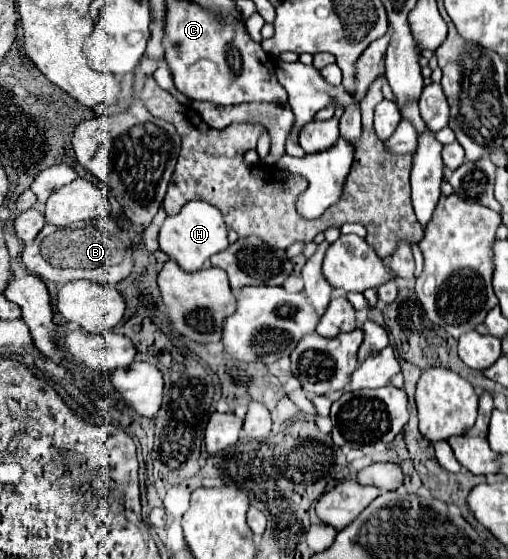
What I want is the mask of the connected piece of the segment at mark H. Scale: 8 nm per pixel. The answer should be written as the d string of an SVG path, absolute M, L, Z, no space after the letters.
M196 199L186 203L178 215L166 217L160 229L160 249L168 257L176 259L176 263L190 273L206 267L210 257L220 253L226 247L228 247L228 225L224 223L220 209L216 209L214 205L208 205L206 201Z

